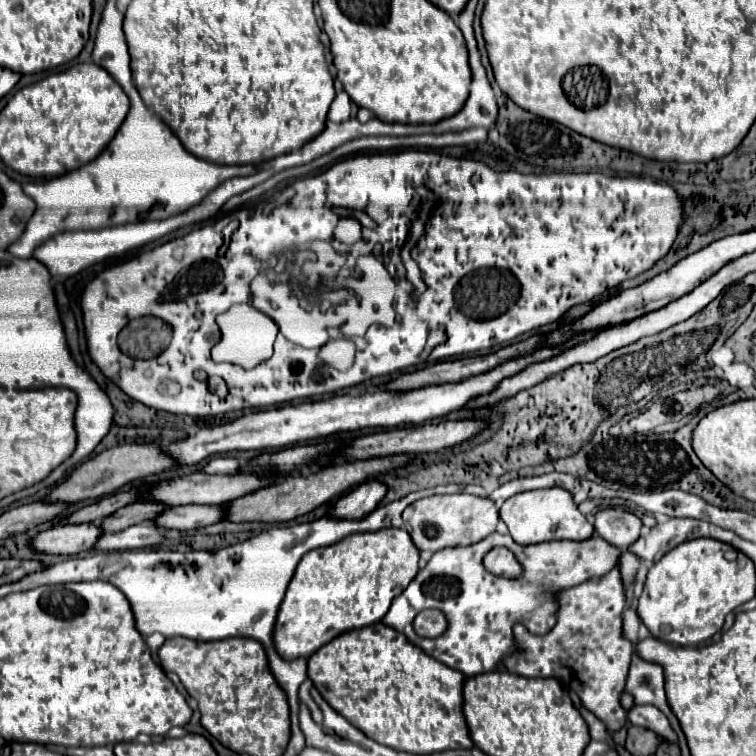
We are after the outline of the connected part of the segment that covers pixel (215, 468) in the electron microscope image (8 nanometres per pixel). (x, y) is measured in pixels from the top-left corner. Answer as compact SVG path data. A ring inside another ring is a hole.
M213 457L203 467L203 471L209 473L209 475L229 475L229 473L235 473L239 467L240 462L237 459L231 459L231 457Z

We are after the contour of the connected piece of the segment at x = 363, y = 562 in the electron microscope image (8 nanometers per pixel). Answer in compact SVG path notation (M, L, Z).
M381 529L373 533L357 533L341 539L335 545L313 549L303 557L295 569L295 575L289 583L285 599L281 603L277 623L273 629L275 649L283 659L299 659L309 657L335 637L373 625L381 621L391 601L403 593L403 589L411 583L411 579L419 571L419 549L411 541L411 535L405 529Z

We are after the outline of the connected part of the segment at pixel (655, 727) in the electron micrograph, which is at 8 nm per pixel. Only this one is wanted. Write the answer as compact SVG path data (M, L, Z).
M634 706L628 712L628 718L633 725L648 728L657 733L659 737L663 737L665 741L669 741L669 743L677 743L677 735L671 729L667 717L656 707Z

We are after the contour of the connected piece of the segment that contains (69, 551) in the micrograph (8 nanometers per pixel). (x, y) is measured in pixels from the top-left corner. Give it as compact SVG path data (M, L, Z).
M59 525L39 533L33 539L33 547L53 555L77 555L95 549L103 535L101 525Z

